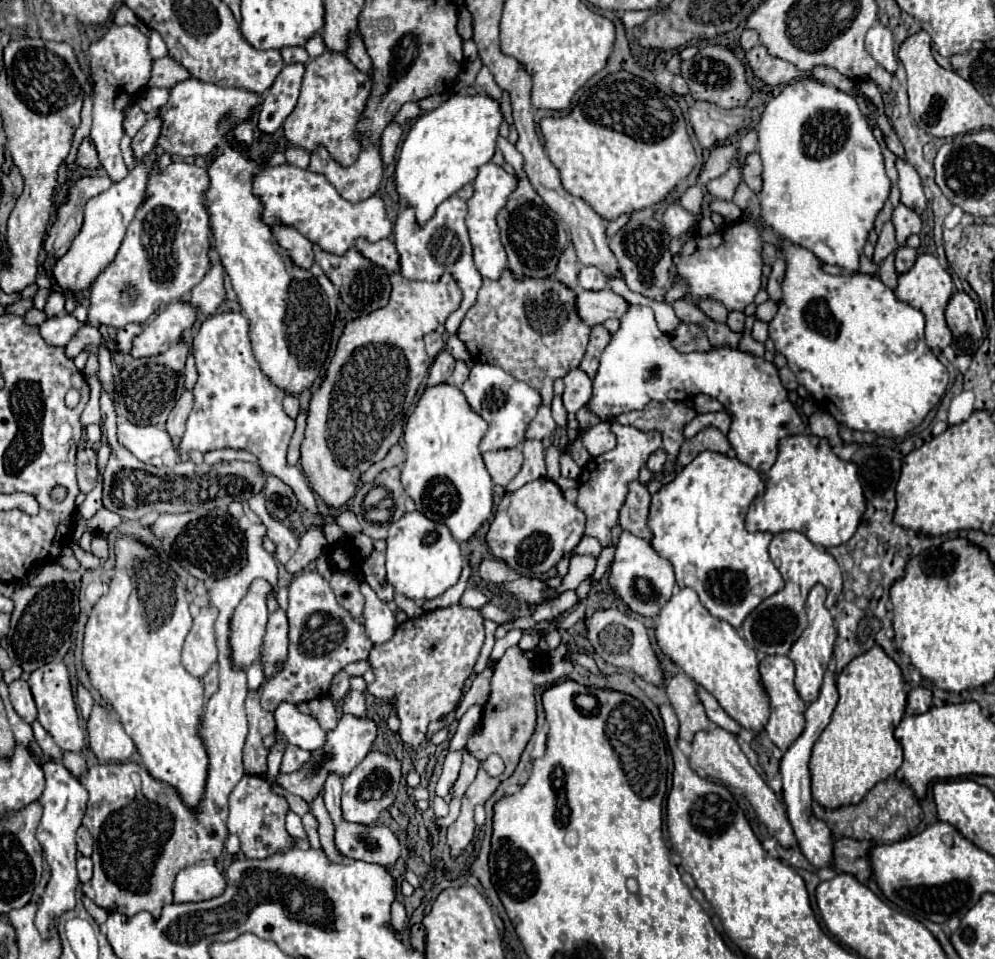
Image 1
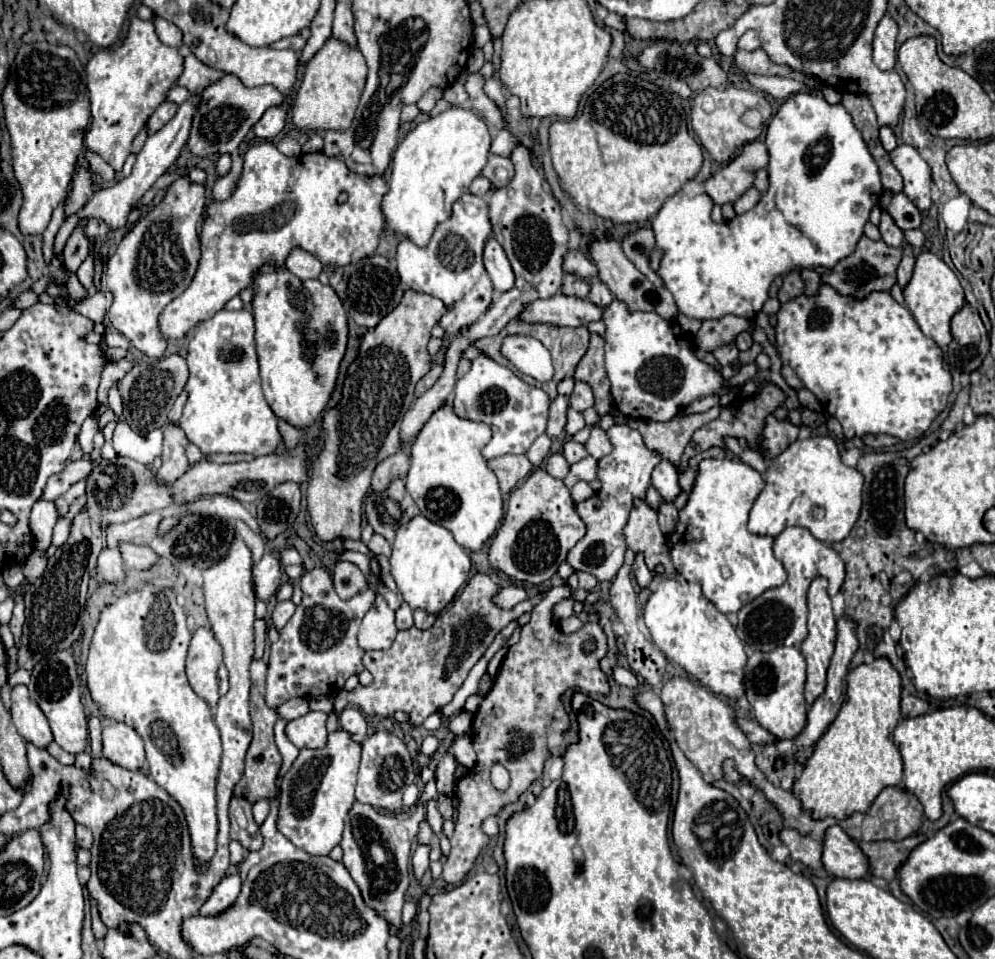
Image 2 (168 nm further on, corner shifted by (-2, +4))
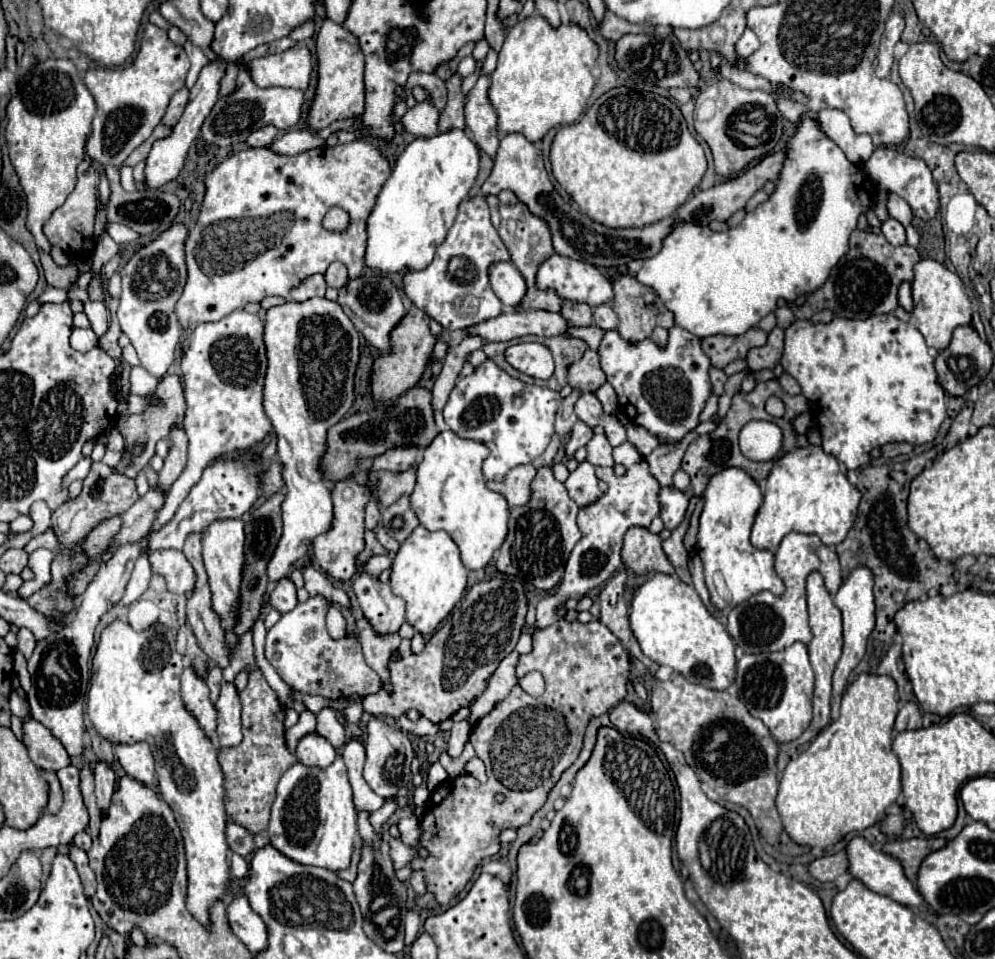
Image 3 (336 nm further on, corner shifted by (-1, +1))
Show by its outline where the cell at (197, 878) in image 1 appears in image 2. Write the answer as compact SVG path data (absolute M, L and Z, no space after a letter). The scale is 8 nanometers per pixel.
M229 874L221 880L221 884L213 890L211 898L203 904L201 914L203 916L219 916L219 912L225 912L231 908L231 904L237 900L241 892L241 878L237 874Z

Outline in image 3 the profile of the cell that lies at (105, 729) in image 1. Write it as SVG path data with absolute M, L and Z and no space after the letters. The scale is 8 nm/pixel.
M116 743L114 753L116 753L118 763L124 767L124 771L130 777L146 785L154 781L154 757L148 743L134 743L134 745Z

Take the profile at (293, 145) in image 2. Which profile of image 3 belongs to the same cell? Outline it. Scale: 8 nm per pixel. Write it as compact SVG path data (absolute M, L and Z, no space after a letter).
M286 131L274 139L270 149L280 155L298 155L302 151L322 147L322 145L324 145L324 139L316 137L314 131Z

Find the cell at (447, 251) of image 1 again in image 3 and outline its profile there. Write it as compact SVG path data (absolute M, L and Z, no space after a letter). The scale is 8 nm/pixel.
M468 197L460 203L458 217L446 239L438 245L434 261L426 269L408 271L404 275L404 293L444 329L458 331L474 327L502 313L502 303L488 283L488 265L492 261L510 261L510 255L490 223L486 197Z

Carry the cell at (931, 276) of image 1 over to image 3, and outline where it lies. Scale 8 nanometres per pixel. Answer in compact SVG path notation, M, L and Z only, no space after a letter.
M922 259L916 263L912 297L914 297L914 309L912 309L914 323L918 331L924 335L926 345L938 351L948 347L952 331L958 325L968 325L972 319L972 305L964 291L964 283L944 263L938 263L934 259Z

